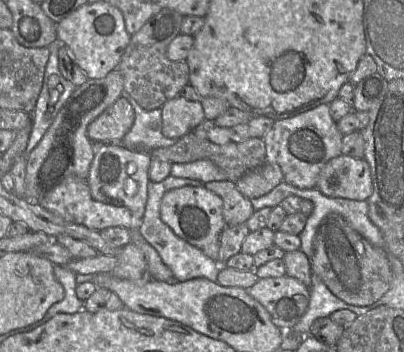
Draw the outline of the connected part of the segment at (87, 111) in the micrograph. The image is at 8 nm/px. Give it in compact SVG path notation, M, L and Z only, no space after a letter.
M116 68L102 79L88 79L77 87L67 99L39 144L27 156L25 199L39 204L43 196L61 183L66 177L74 175L88 179L90 167L95 156L96 145L87 135L88 125L105 109L122 96L123 78Z

